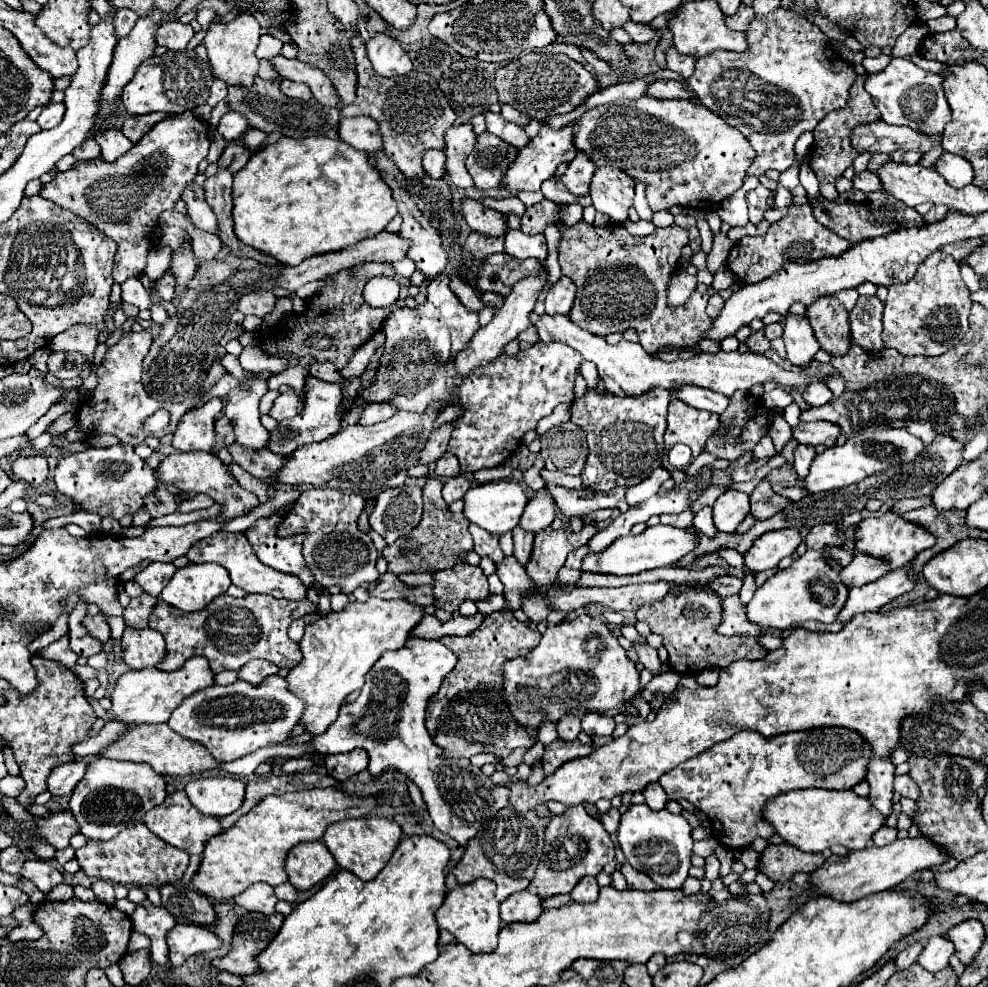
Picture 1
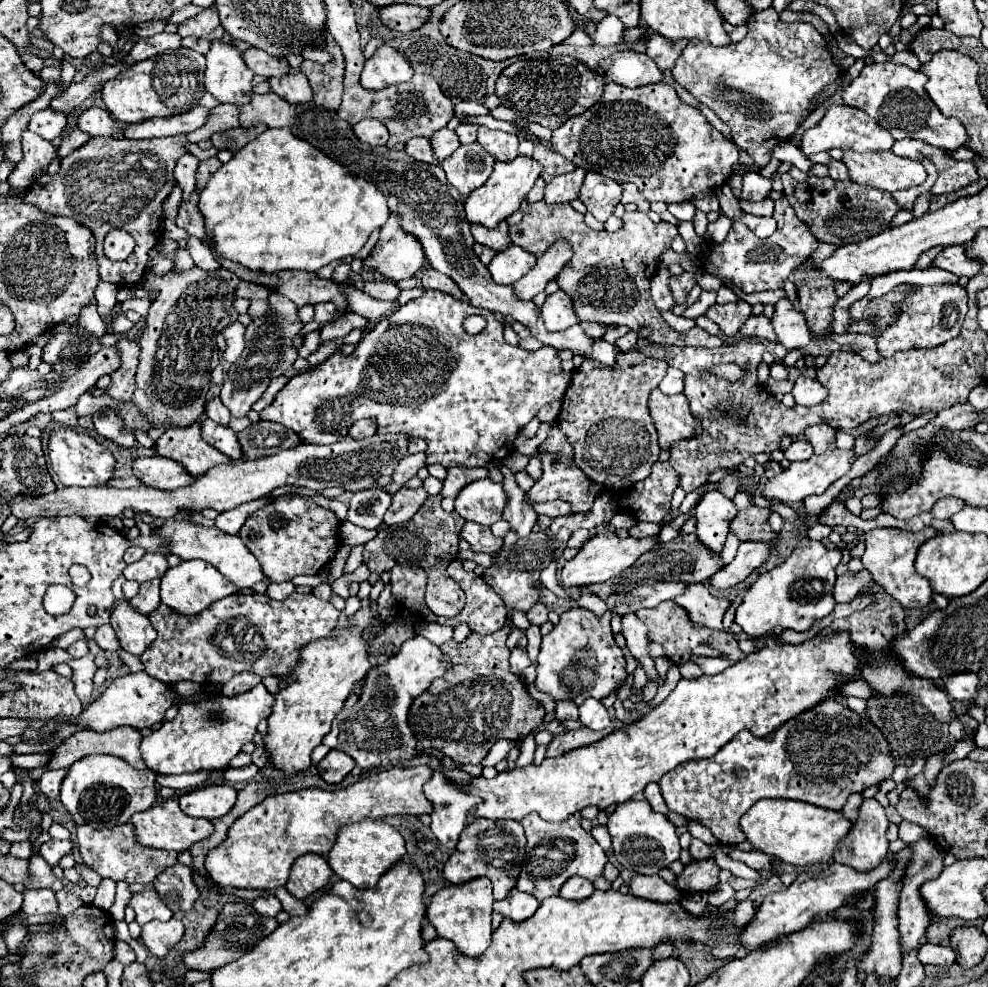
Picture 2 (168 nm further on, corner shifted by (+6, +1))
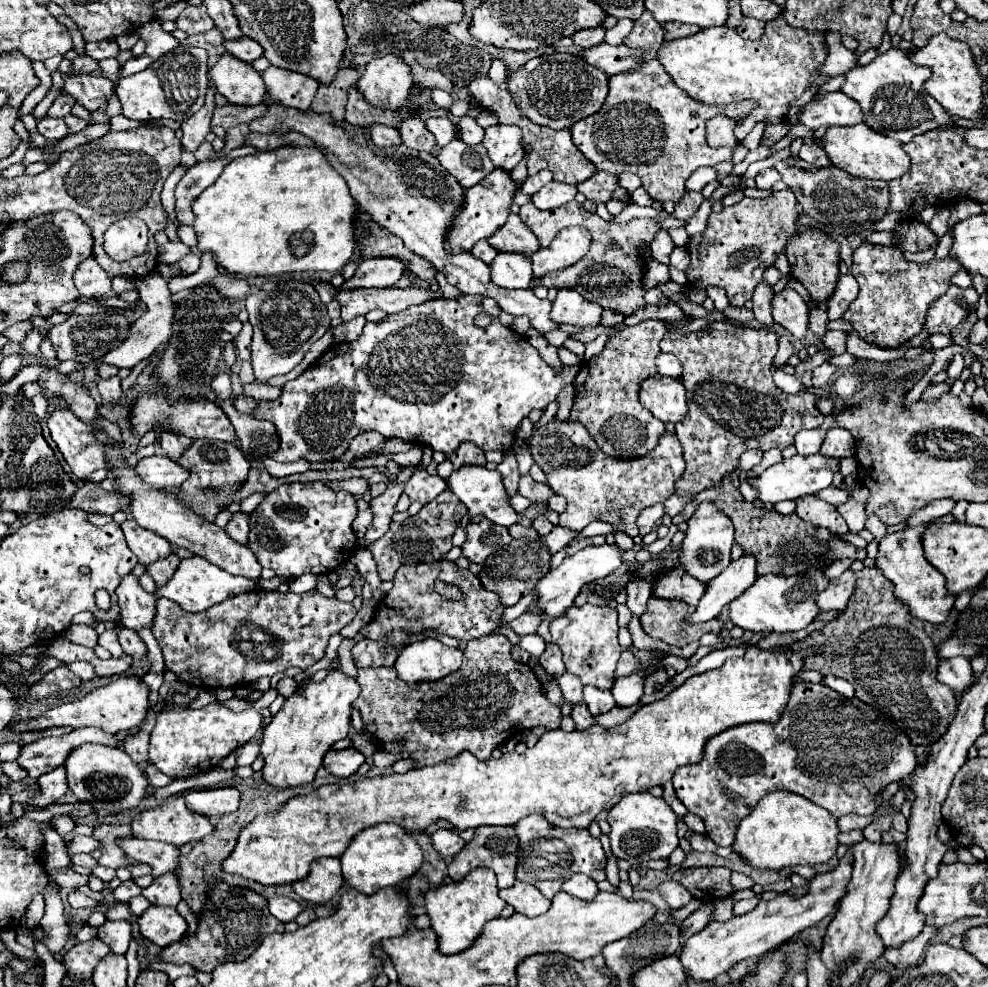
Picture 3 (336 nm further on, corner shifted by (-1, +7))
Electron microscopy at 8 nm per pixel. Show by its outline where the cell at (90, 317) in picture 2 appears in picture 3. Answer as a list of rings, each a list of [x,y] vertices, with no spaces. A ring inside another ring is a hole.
[[[90,256],[90,260],[84,260],[78,266],[74,282],[82,296],[104,296],[112,288],[112,280],[106,276],[102,268],[98,268],[94,256]]]

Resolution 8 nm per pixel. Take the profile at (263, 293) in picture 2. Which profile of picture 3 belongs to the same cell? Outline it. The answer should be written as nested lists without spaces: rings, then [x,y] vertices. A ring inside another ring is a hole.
[[[222,270],[222,274],[218,278],[210,280],[210,284],[214,288],[218,288],[218,292],[222,292],[228,298],[244,298],[250,292],[250,286],[248,286],[248,282],[242,276],[230,274],[226,270]]]

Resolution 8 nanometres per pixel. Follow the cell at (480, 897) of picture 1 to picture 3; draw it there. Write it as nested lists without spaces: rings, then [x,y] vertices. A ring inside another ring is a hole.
[[[488,868],[472,870],[464,880],[442,884],[436,890],[426,894],[426,910],[432,920],[432,928],[438,934],[438,944],[442,954],[458,954],[470,948],[478,936],[482,934],[486,922],[500,916],[504,908],[504,900],[498,896],[496,874]]]

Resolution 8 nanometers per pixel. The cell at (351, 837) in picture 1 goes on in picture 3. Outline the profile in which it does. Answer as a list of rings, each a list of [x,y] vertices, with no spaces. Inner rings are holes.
[[[374,824],[354,836],[346,852],[340,856],[340,862],[344,880],[352,888],[364,894],[374,894],[386,886],[396,886],[410,878],[422,866],[422,850],[404,828],[396,824]]]

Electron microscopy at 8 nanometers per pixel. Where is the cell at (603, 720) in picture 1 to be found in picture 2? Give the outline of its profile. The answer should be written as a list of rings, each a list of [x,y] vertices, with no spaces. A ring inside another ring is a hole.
[[[587,698],[587,702],[579,706],[579,720],[591,730],[605,730],[611,722],[607,708],[595,698]]]

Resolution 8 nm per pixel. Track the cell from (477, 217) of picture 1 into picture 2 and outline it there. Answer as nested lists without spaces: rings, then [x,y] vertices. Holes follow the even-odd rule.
[[[501,222],[499,226],[495,226],[495,230],[489,230],[489,228],[475,224],[475,226],[471,226],[471,234],[479,244],[483,244],[495,252],[501,252],[511,244],[507,222]]]

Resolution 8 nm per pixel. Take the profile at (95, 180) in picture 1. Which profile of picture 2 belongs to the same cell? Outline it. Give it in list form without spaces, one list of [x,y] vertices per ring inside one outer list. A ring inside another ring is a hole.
[[[167,136],[167,138],[151,138],[151,140],[129,140],[129,138],[89,138],[81,148],[71,152],[61,160],[59,172],[53,174],[43,174],[39,176],[27,192],[21,196],[23,202],[37,206],[39,210],[53,214],[53,216],[67,216],[73,218],[75,222],[87,226],[93,236],[95,236],[95,258],[99,262],[99,278],[103,282],[113,282],[113,284],[135,284],[141,280],[147,268],[149,260],[149,250],[157,244],[159,240],[159,226],[161,226],[161,204],[169,196],[169,192],[175,186],[173,178],[173,168],[175,162],[181,154],[187,150],[183,148],[187,142],[185,136]],[[111,228],[121,228],[127,230],[129,234],[135,234],[135,250],[131,256],[123,262],[111,262],[109,258],[103,256],[103,238],[107,230]]]

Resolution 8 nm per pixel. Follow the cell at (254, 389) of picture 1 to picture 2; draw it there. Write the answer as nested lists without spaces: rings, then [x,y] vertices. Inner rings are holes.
[[[273,292],[267,298],[267,304],[273,306],[271,314],[251,320],[251,324],[247,326],[247,332],[245,332],[245,350],[239,356],[239,360],[229,368],[229,372],[225,374],[225,380],[223,380],[223,388],[221,388],[219,396],[221,396],[223,404],[235,416],[247,416],[253,402],[257,402],[261,398],[261,394],[265,392],[269,382],[277,376],[283,376],[299,356],[293,342],[295,342],[295,338],[303,336],[305,324],[301,322],[301,318],[297,314],[297,306],[289,298],[283,298],[277,292]]]

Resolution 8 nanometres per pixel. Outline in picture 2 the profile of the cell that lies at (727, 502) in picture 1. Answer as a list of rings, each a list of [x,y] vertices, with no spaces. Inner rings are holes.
[[[711,490],[697,504],[697,530],[699,542],[703,542],[713,554],[721,554],[725,538],[729,534],[729,524],[735,518],[735,504],[721,492]]]

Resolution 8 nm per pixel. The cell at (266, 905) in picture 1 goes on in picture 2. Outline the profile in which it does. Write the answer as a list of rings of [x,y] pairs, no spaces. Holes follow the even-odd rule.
[[[265,896],[265,898],[257,898],[253,902],[253,908],[261,914],[261,916],[267,916],[267,918],[275,918],[283,908],[281,908],[281,902],[275,898],[275,896]]]

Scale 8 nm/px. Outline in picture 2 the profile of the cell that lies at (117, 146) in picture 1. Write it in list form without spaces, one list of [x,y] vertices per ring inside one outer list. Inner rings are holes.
[[[91,106],[83,110],[77,118],[79,128],[89,132],[91,136],[111,136],[111,138],[123,138],[121,126],[111,118],[111,114],[99,106]]]

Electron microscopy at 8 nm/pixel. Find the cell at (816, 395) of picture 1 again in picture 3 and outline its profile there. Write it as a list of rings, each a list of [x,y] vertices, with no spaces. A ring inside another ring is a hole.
[[[828,362],[822,364],[820,368],[816,368],[816,370],[812,372],[812,386],[814,386],[816,390],[824,388],[824,386],[830,382],[830,376],[832,376],[834,372],[836,372],[836,366],[830,366]]]

